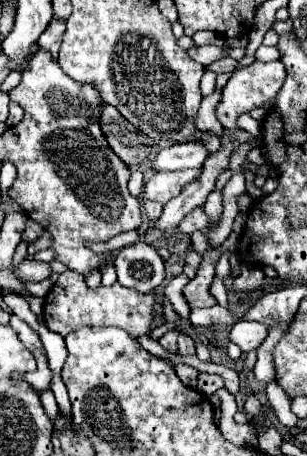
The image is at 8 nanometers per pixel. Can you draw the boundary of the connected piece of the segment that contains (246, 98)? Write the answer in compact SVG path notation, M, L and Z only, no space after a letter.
M274 60L274 62L254 62L254 64L242 68L242 70L236 70L232 74L232 78L228 80L228 84L222 88L222 100L216 106L216 118L222 122L222 126L226 130L232 130L232 140L244 142L248 138L248 132L242 130L242 128L238 128L236 118L242 112L250 112L256 106L270 104L276 98L278 90L282 88L284 78L286 78L286 70L284 70L282 62L278 62L278 60Z

